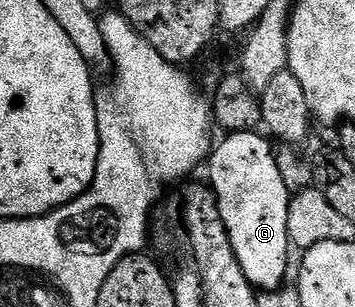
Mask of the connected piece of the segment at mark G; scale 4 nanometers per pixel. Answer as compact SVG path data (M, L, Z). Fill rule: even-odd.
M260 131L232 132L214 147L209 158L209 184L221 210L238 264L252 287L276 291L282 287L289 266L288 206L291 190L281 178L272 141Z

